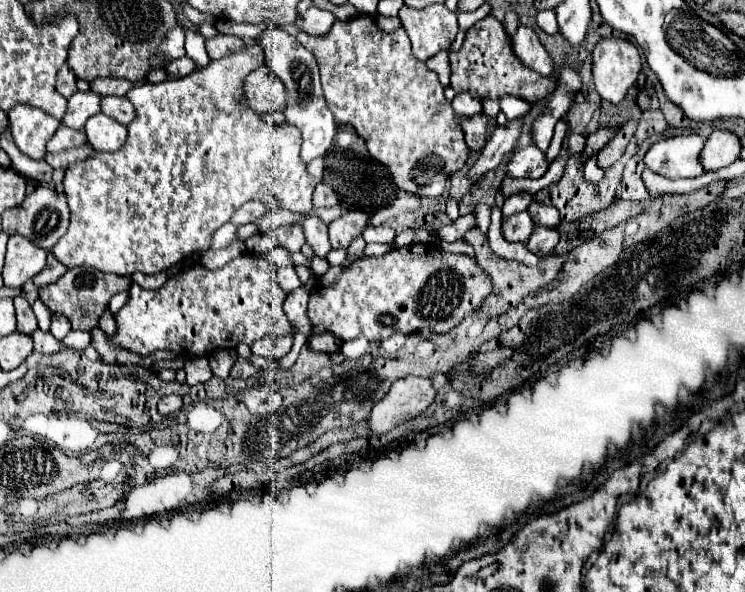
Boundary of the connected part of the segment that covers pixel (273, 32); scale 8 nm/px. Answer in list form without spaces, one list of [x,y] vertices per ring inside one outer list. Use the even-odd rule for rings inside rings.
[[[279,27],[265,29],[257,41],[265,51],[265,59],[267,59],[269,69],[285,85],[287,105],[285,105],[283,115],[285,115],[287,123],[295,125],[303,135],[301,157],[307,161],[307,159],[315,159],[315,157],[325,155],[325,151],[329,149],[329,145],[337,133],[337,123],[335,123],[331,109],[325,103],[321,81],[319,81],[319,67],[315,63],[315,57],[295,37],[291,37],[289,33],[285,33]]]

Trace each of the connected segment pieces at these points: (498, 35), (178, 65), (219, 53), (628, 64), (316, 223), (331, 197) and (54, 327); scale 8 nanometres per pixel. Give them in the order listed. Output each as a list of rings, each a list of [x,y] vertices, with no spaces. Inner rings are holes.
[[[487,15],[485,19],[469,27],[461,49],[449,51],[449,61],[451,61],[451,87],[457,95],[465,91],[475,99],[501,99],[505,95],[515,95],[529,103],[537,103],[547,95],[551,95],[555,89],[553,77],[543,77],[541,73],[525,67],[517,59],[511,39],[507,37],[503,25],[493,15]]]
[[[179,57],[179,59],[169,59],[163,69],[171,75],[171,77],[185,77],[191,75],[195,71],[195,65],[189,57]]]
[[[223,33],[205,39],[205,49],[211,59],[221,59],[223,55],[227,55],[227,51],[235,51],[235,47],[243,47],[243,39],[233,35],[223,35]]]
[[[601,39],[593,51],[593,83],[597,93],[617,105],[641,71],[641,55],[631,41]]]
[[[317,215],[303,217],[303,219],[299,221],[299,227],[303,229],[303,233],[305,233],[305,237],[307,237],[307,243],[313,247],[313,251],[315,251],[319,257],[325,257],[325,255],[331,251],[329,237],[327,237],[327,225],[325,225]]]
[[[319,183],[313,193],[313,205],[315,207],[333,207],[337,203],[339,203],[337,193],[327,183]]]
[[[53,315],[49,333],[51,333],[55,339],[63,339],[69,331],[71,331],[71,325],[67,323],[67,317],[63,317],[63,315]]]

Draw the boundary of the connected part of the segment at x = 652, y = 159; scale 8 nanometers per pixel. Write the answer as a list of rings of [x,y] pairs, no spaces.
[[[697,133],[667,137],[651,145],[645,155],[645,165],[659,175],[669,179],[679,177],[697,177],[703,175],[705,169],[699,163],[699,153],[705,145],[705,139]]]

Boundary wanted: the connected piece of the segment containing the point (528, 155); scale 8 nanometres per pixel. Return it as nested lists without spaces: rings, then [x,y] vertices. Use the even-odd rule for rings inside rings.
[[[533,145],[519,147],[511,151],[511,159],[505,165],[505,177],[511,179],[539,179],[545,175],[549,163],[545,161],[545,153]]]

